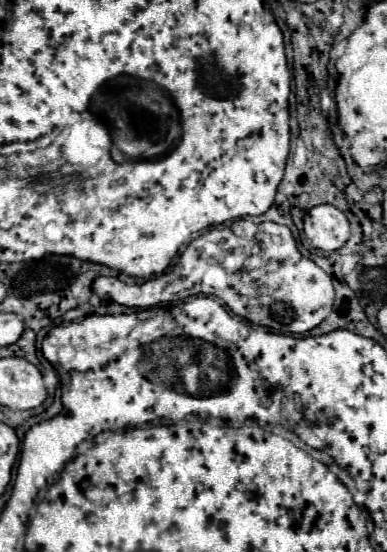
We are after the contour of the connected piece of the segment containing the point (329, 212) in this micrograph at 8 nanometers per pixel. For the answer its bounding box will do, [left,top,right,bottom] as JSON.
[303,204,351,252]

